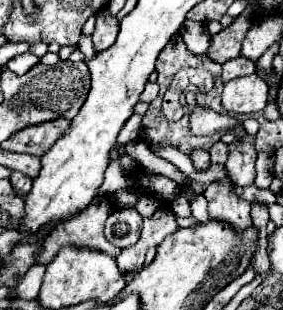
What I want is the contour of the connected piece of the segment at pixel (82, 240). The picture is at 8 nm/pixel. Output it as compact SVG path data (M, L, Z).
M97 196L95 202L91 202L87 210L83 210L79 216L67 220L65 224L59 224L53 232L49 232L47 240L43 240L43 248L37 256L37 262L47 266L63 246L99 250L117 258L121 254L121 248L111 246L103 234L103 224L111 212L113 208L107 198Z

